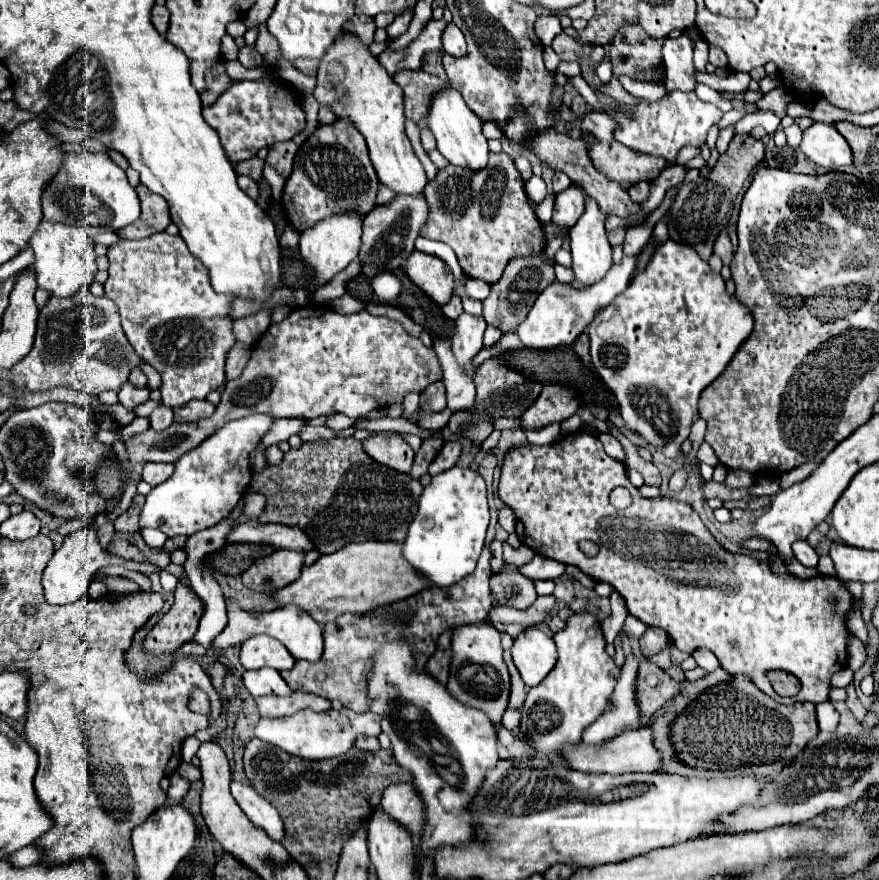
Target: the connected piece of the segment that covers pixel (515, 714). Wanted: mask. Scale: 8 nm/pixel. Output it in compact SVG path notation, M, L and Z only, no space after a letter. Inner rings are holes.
M506 709L503 717L502 717L502 724L505 724L508 729L512 729L513 724L513 730L517 730L517 728L520 725L521 720L521 713L518 710L510 710Z

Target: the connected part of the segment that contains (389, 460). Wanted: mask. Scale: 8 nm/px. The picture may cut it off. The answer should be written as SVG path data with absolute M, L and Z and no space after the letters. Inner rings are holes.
M376 433L368 439L362 441L364 451L374 459L380 461L382 465L388 465L396 471L402 473L410 473L412 467L412 459L414 459L414 451L410 449L410 445L394 433Z

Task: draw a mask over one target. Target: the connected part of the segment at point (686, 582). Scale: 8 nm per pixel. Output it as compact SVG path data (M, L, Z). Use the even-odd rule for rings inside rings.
M586 431L568 433L558 443L544 447L528 443L510 447L502 461L498 497L514 511L516 535L526 547L564 565L576 565L596 581L610 583L624 597L630 615L650 627L664 629L680 651L692 653L698 647L710 649L730 675L740 671L748 673L756 687L778 703L828 701L832 675L846 667L846 613L852 607L852 595L836 577L778 577L772 573L768 561L722 549L688 503L668 495L654 499L642 497L628 481L624 463L608 457L600 439ZM578 485L582 497L588 497L588 507L582 507L582 499L578 499ZM614 487L626 487L632 493L634 501L628 509L618 511L610 505L608 495ZM580 539L594 541L600 547L598 555L586 557L578 549ZM770 669L782 669L796 675L802 683L798 697L784 699L774 693L764 675Z

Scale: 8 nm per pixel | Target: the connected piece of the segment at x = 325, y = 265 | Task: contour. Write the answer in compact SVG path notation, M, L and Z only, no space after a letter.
M344 213L344 215L332 215L326 217L324 221L318 221L312 225L312 229L304 229L300 233L300 255L304 261L308 261L310 269L314 271L316 279L310 283L308 289L294 289L294 305L306 305L308 301L308 291L318 289L320 285L328 283L336 273L346 269L346 265L356 257L360 249L360 239L362 237L362 215L360 213Z

